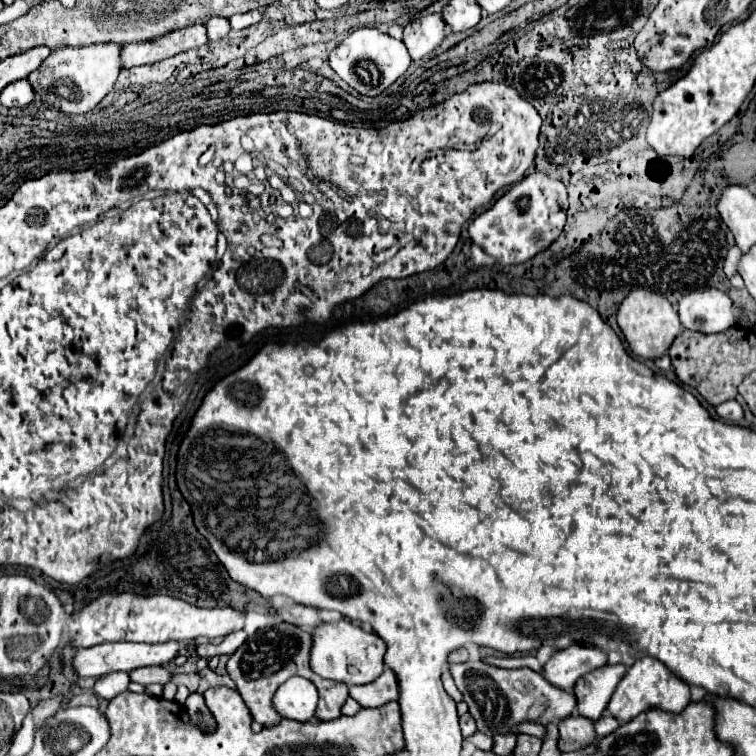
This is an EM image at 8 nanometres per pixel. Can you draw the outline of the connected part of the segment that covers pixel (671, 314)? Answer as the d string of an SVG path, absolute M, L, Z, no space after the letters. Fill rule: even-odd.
M633 290L621 302L617 322L619 322L619 328L621 328L629 348L633 350L633 354L647 358L647 360L657 360L663 354L667 354L669 346L673 344L673 338L677 338L677 334L683 332L683 326L677 318L675 308L671 306L671 302L667 302L665 296L649 292L649 290Z

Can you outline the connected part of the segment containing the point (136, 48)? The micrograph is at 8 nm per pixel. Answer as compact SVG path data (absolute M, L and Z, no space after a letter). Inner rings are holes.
M193 24L177 32L169 32L161 38L147 42L131 42L121 46L121 64L123 68L155 64L163 58L171 58L179 52L203 46L207 42L207 30L203 24Z

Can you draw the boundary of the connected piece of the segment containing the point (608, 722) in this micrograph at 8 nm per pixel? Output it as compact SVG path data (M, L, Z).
M601 716L597 722L595 722L595 732L597 732L597 736L599 738L603 738L603 736L607 736L609 732L613 732L615 728L619 726L619 722L613 718L613 716Z

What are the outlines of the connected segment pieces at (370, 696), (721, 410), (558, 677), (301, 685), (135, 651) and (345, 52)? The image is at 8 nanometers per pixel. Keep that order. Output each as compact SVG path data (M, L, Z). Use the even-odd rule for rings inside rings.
M385 668L385 672L377 680L363 686L351 686L349 696L355 698L363 708L379 708L399 698L397 676L393 674L393 670Z
M727 400L727 402L719 404L715 410L723 420L731 420L731 422L743 420L743 408L741 408L741 404L737 400Z
M571 644L565 650L557 650L547 660L547 664L543 666L543 676L553 686L569 690L583 674L603 666L605 662L607 662L605 654L599 648L585 644Z
M293 676L279 686L273 704L283 718L307 722L315 714L317 698L318 690L312 682L301 676Z
M113 642L113 644L99 644L93 648L83 648L75 654L73 666L81 678L89 676L105 676L111 672L131 672L141 666L163 666L165 662L173 660L179 652L177 642L165 644L137 644L137 642Z
M357 28L329 54L329 64L359 94L377 96L387 90L409 68L411 58L403 40L391 38L389 34L379 32L377 28ZM373 64L379 74L373 74Z

